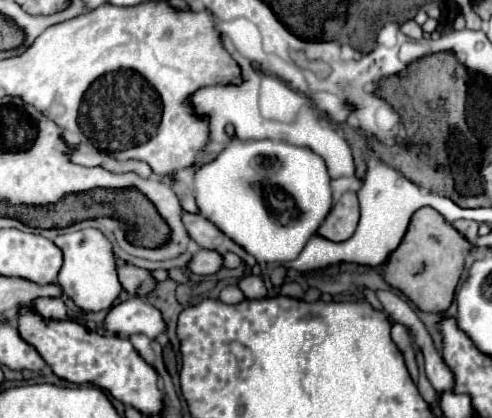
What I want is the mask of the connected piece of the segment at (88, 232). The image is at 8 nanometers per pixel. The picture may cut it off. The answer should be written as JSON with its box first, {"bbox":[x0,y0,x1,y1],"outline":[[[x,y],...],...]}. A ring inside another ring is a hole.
{"bbox":[53,229,121,311],"outline":[[[81,229],[81,231],[57,235],[53,243],[63,251],[63,257],[65,257],[57,279],[63,293],[69,295],[85,311],[109,309],[121,293],[121,283],[115,271],[113,247],[103,237],[103,233],[99,229]]]}

